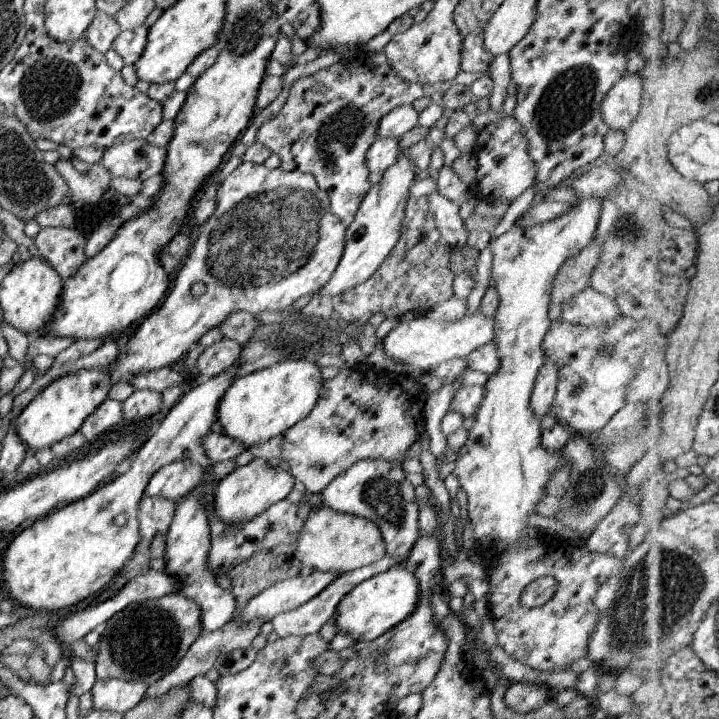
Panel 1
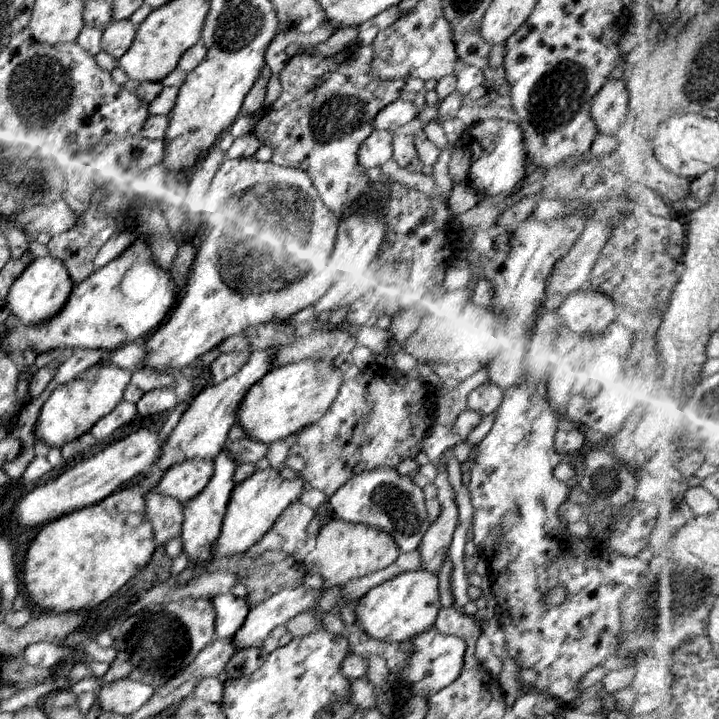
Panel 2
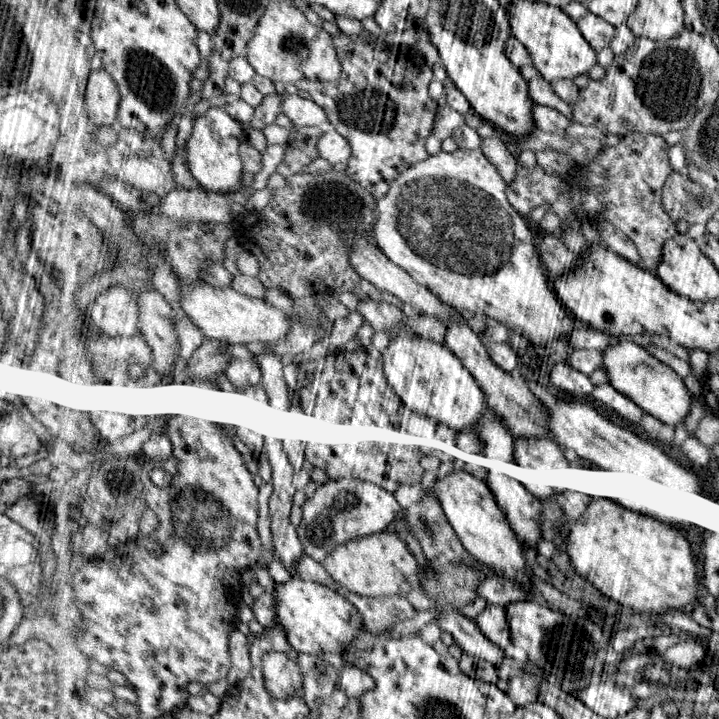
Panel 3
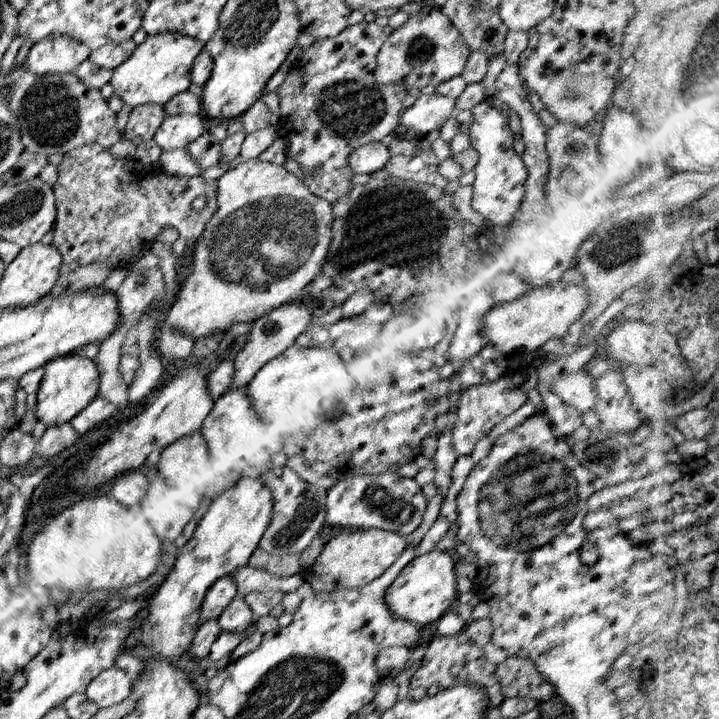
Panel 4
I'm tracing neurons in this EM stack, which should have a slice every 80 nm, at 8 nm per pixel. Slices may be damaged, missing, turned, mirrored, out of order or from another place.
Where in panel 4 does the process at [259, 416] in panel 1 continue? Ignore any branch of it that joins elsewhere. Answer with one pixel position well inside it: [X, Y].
[300, 379]

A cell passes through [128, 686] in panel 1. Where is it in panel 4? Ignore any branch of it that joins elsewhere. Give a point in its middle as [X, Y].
[113, 686]

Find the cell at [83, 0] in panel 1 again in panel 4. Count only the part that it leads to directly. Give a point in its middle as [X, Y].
[54, 54]

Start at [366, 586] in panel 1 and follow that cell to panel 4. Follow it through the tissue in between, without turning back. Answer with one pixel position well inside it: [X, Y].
[425, 589]

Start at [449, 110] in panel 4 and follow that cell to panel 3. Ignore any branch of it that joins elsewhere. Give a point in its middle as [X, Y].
[303, 113]

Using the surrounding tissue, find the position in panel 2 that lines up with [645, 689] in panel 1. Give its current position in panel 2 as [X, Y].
[656, 693]

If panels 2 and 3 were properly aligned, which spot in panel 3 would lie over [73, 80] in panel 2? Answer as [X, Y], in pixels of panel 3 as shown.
[637, 68]

